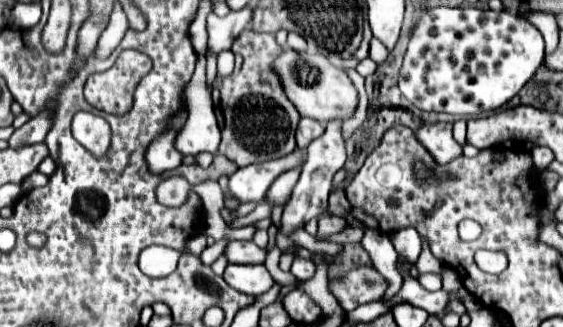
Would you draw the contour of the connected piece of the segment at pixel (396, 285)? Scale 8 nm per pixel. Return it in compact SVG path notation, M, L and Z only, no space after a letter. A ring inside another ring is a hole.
M365 230L361 246L369 252L377 272L383 274L383 278L387 280L387 290L383 294L383 300L393 298L403 286L403 276L395 268L399 256L391 244L389 234L381 234L379 230Z

